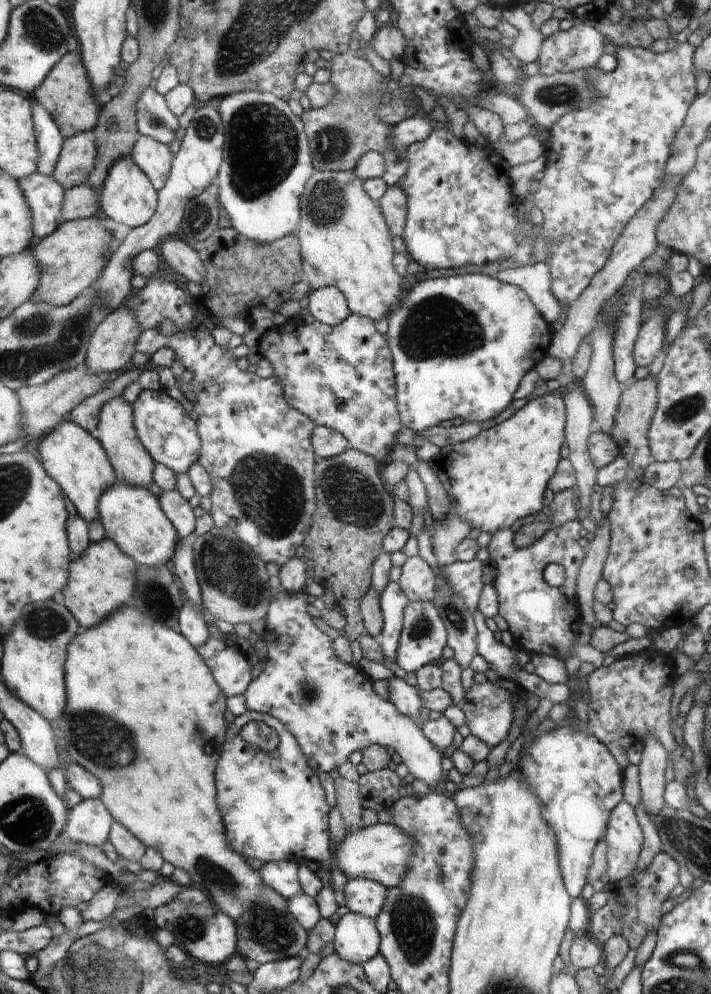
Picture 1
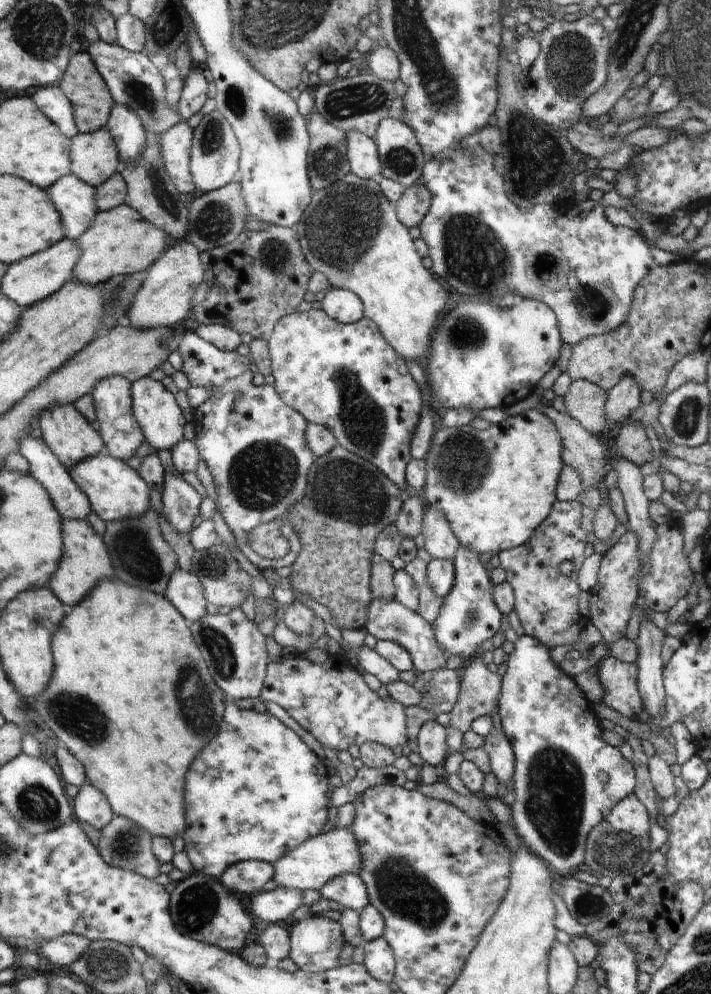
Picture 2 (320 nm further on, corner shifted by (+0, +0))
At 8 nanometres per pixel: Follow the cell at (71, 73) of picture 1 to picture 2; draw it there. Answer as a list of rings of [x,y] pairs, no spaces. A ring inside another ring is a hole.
[[[85,49],[79,53],[73,53],[71,64],[68,65],[68,70],[64,73],[63,81],[59,82],[58,85],[68,98],[72,98],[72,106],[76,106],[75,122],[80,133],[89,133],[106,128],[107,122],[110,120],[111,110],[116,105],[114,96],[111,94],[103,75],[95,66],[93,58]]]

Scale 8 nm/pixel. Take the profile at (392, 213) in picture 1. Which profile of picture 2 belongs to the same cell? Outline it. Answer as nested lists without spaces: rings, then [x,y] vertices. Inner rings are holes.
[[[424,182],[405,187],[403,197],[395,204],[398,217],[404,226],[419,226],[431,205],[432,194]]]

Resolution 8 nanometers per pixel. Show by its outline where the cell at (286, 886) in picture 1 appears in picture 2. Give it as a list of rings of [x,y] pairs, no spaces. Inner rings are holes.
[[[240,861],[230,866],[219,881],[236,894],[258,893],[260,887],[274,876],[271,863],[264,861]]]

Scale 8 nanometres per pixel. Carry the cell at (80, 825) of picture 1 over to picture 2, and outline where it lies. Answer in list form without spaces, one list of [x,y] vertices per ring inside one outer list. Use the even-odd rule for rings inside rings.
[[[90,782],[79,786],[78,794],[73,801],[77,820],[82,820],[98,830],[104,828],[115,815],[106,795],[94,788]]]

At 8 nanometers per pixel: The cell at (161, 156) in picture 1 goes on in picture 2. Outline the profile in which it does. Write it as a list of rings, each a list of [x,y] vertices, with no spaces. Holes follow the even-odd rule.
[[[182,118],[170,127],[161,139],[164,166],[172,182],[184,194],[192,194],[197,186],[191,173],[191,146],[194,144],[194,129]]]

